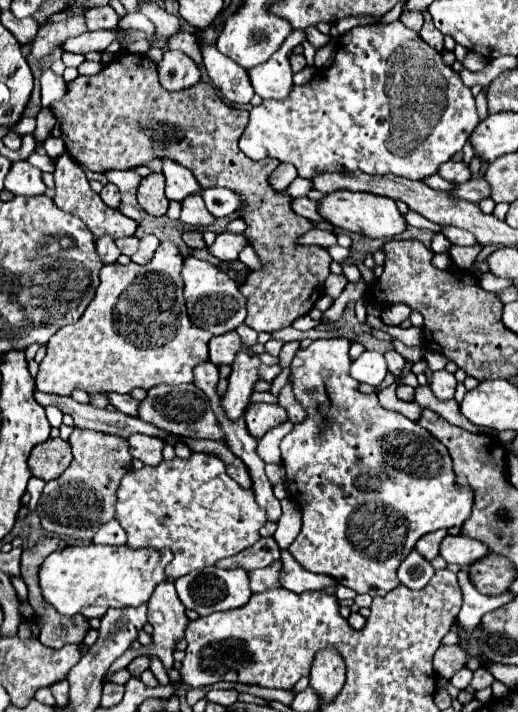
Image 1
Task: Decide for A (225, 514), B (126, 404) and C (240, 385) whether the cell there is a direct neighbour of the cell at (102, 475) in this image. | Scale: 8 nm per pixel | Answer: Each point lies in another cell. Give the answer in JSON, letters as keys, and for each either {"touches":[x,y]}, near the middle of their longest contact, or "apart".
{"A":{"touches":[116,491]},"B":"apart","C":"apart"}

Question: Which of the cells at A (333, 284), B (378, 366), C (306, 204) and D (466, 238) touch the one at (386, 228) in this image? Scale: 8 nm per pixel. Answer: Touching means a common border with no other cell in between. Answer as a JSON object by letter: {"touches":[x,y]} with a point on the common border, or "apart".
{"A":"apart","B":"apart","C":{"touches":[320,212]},"D":"apart"}

